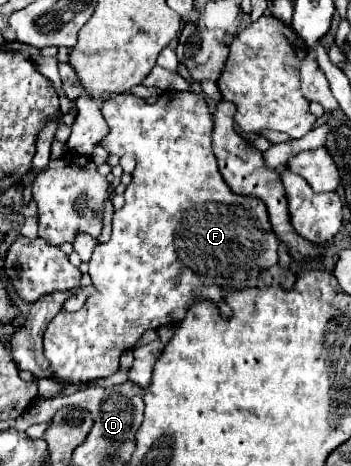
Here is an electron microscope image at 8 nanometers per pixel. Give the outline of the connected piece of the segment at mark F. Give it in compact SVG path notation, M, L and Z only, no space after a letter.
M165 91L163 95L157 97L155 103L147 103L139 97L133 97L131 93L123 93L117 95L109 101L105 101L101 105L101 113L109 125L109 133L107 137L101 141L101 147L109 153L115 155L133 155L137 159L137 167L133 171L133 181L127 185L125 189L125 205L115 211L113 215L113 237L107 243L101 243L95 251L93 257L89 261L89 275L93 277L93 285L97 289L97 295L89 295L85 305L75 311L75 313L59 313L47 327L45 331L45 357L53 369L53 381L65 385L65 383L85 383L85 381L95 381L101 377L109 377L117 371L119 367L119 355L129 349L143 331L147 329L159 329L163 325L177 325L177 321L181 321L181 317L185 317L185 309L189 307L189 299L191 297L205 297L205 299L213 299L213 303L221 305L221 313L225 313L229 317L229 307L223 303L223 291L227 289L245 289L245 287L255 287L257 285L257 275L259 271L271 267L277 263L277 235L271 229L269 217L267 217L267 209L265 205L261 205L261 201L251 199L251 197L241 197L235 195L223 181L219 169L217 169L217 159L211 151L211 129L213 129L213 121L211 121L211 113L207 109L207 103L203 99L203 95L197 93L189 93L189 91Z

